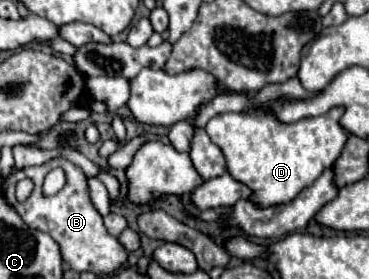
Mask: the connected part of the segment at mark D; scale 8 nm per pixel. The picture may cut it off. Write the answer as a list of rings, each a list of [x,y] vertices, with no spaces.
[[[255,107],[243,113],[221,113],[209,119],[205,131],[209,139],[221,147],[227,159],[227,171],[233,179],[253,189],[251,201],[259,205],[279,205],[293,201],[305,187],[309,187],[335,159],[347,141],[347,131],[339,119],[343,107],[333,107],[325,115],[307,117],[297,123],[281,123],[273,111]]]

